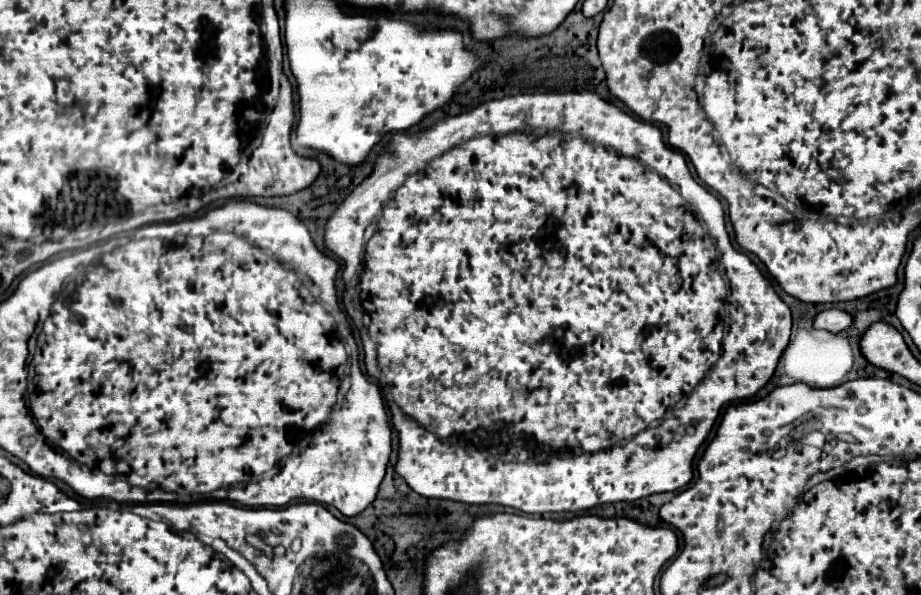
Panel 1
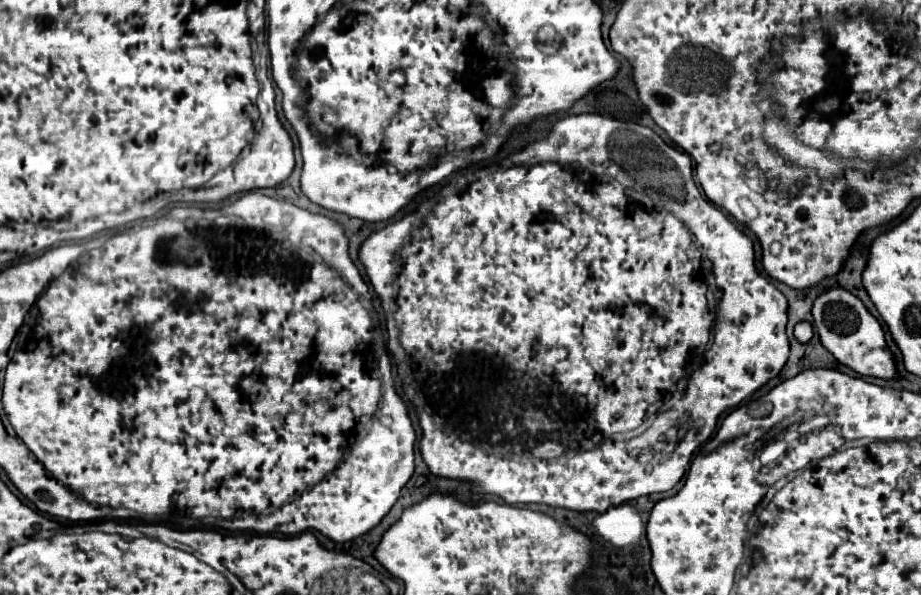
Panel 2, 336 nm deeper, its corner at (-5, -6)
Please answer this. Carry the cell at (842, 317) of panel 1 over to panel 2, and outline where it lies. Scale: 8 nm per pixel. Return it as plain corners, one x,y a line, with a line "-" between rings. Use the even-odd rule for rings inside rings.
801,321
801,323
795,325
795,331
793,331
793,333
795,333
797,341
801,341
801,343
809,343
811,337
813,337
813,325
807,323
807,321

